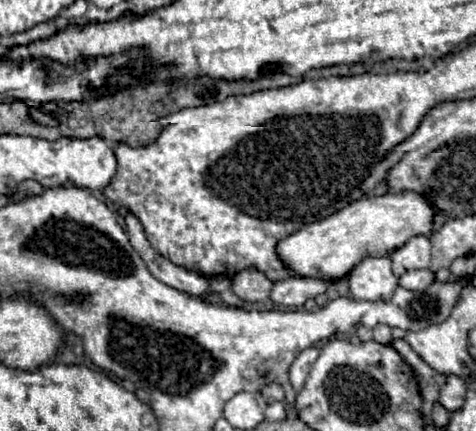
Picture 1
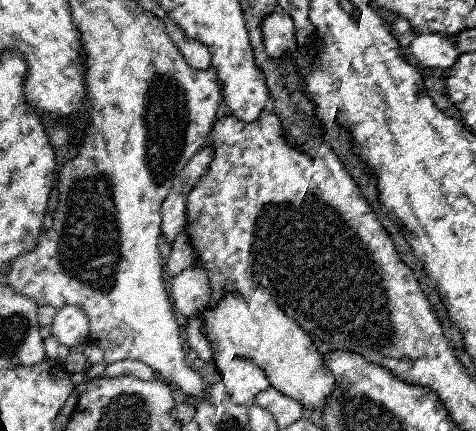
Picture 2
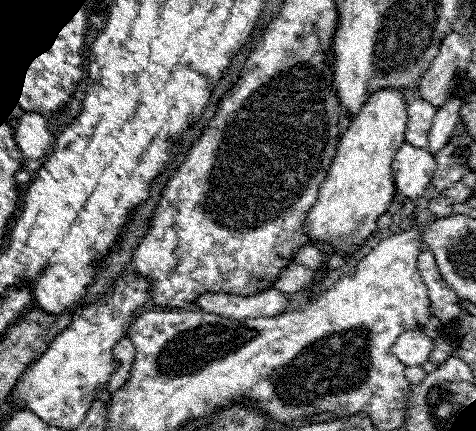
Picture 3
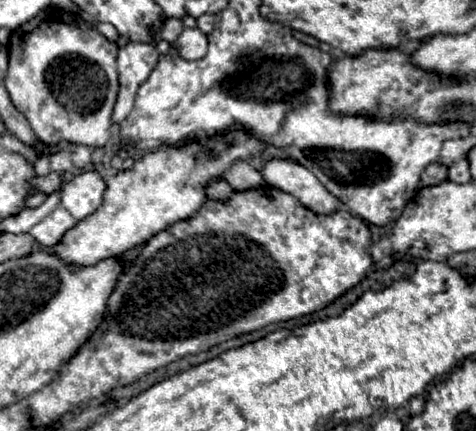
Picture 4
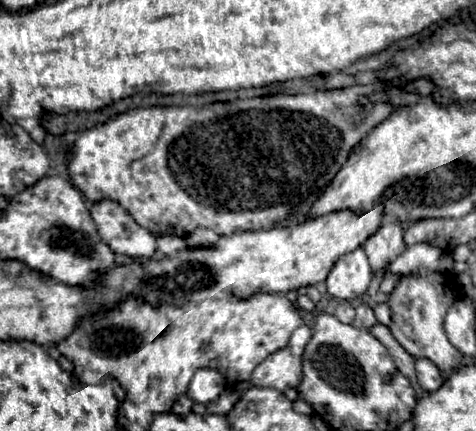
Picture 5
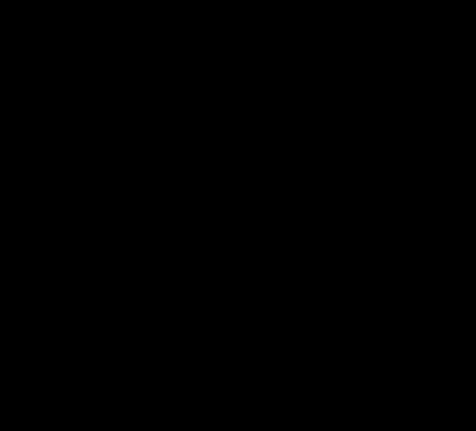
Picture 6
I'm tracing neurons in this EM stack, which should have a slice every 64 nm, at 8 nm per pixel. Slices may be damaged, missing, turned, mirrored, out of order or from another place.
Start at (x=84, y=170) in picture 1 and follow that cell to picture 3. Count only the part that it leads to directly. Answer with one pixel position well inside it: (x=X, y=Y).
(x=61, y=386)

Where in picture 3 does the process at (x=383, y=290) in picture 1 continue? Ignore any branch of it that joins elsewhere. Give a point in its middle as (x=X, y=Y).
(x=414, y=169)

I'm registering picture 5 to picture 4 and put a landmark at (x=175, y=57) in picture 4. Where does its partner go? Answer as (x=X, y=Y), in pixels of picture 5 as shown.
(x=233, y=374)

